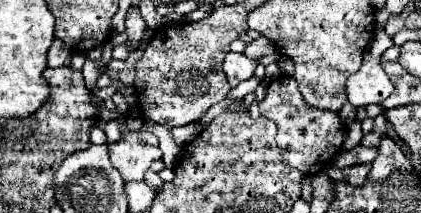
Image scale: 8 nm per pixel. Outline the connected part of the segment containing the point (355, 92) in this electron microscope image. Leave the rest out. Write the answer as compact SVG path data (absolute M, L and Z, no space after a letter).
M383 29L375 31L375 35L371 37L365 49L365 59L361 69L347 79L347 97L351 105L359 107L359 105L381 103L395 91L387 73L379 65L381 53L391 45L393 45L393 39Z

